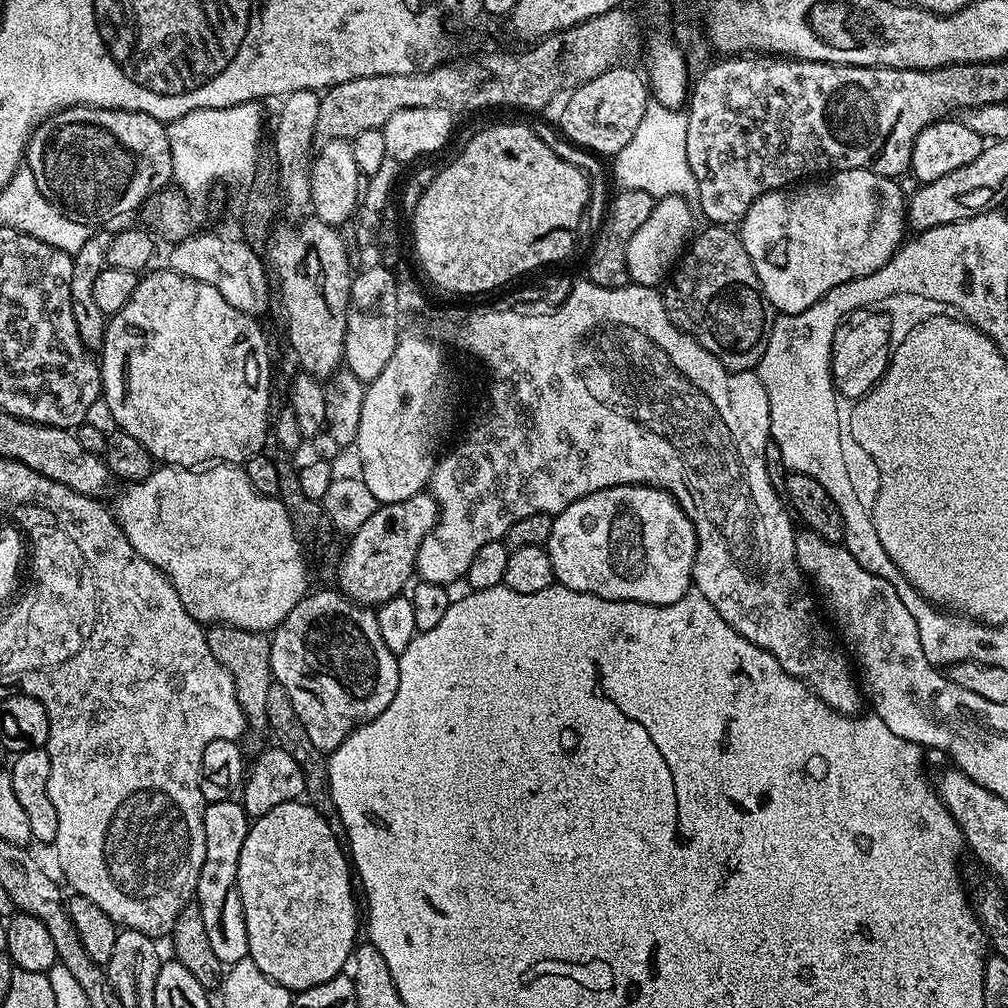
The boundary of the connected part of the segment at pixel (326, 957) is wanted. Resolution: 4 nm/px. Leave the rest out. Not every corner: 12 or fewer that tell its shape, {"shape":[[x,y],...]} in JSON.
{"shape":[[303,799],[238,858],[248,954],[293,994],[353,959],[354,872]]}

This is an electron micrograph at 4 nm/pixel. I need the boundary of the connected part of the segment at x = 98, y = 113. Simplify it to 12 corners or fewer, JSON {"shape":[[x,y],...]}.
{"shape":[[77,104],[28,140],[38,190],[85,221],[169,187],[168,129]]}

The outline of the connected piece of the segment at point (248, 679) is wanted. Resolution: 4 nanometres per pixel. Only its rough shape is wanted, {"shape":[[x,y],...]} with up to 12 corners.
{"shape":[[229,624],[207,629],[249,725],[268,723],[270,639]]}

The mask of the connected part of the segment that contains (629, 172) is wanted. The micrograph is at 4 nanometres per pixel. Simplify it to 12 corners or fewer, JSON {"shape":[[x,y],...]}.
{"shape":[[655,102],[617,152],[622,190],[697,196],[687,115]]}

